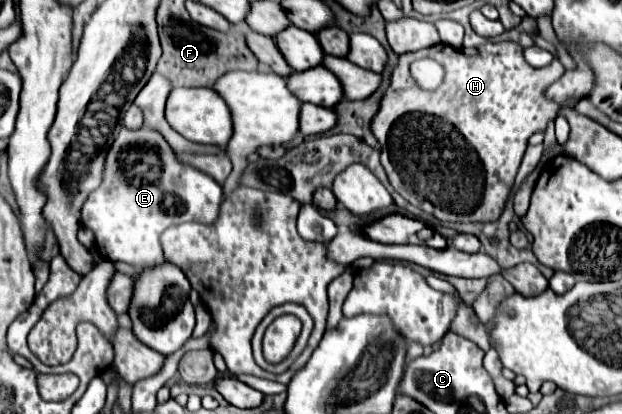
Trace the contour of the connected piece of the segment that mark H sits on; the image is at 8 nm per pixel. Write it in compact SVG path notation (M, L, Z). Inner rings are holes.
M439 43L413 53L403 53L393 71L391 85L381 101L381 109L373 121L373 133L381 143L381 165L391 185L415 207L435 215L441 221L493 221L503 211L515 173L527 149L527 141L535 131L545 131L547 123L557 115L559 105L547 99L547 89L561 79L565 67L555 57L547 67L535 69L523 61L523 49L515 43L485 43L483 53L467 57L451 45ZM417 59L435 59L445 69L443 83L433 89L417 89L409 65Z

